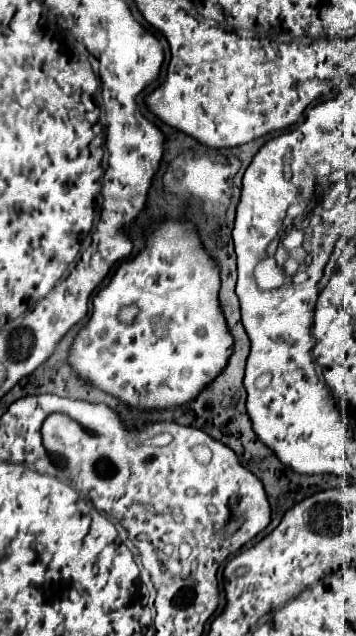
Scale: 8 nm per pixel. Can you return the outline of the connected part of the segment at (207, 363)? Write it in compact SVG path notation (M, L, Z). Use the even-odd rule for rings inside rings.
M170 219L170 221L166 221L166 223L158 225L158 227L154 227L152 233L148 235L146 249L144 249L138 257L134 257L132 261L124 261L124 263L118 267L118 271L114 273L114 277L110 279L110 283L94 297L94 313L92 313L88 325L82 327L82 331L78 333L78 339L76 339L74 345L72 345L72 353L70 353L70 365L72 365L72 369L74 369L80 377L84 377L86 381L90 381L92 385L100 387L102 391L106 391L106 393L110 393L110 395L122 399L122 401L128 403L128 405L138 407L138 409L166 409L166 407L174 407L174 405L188 403L190 399L194 399L194 397L224 369L224 365L226 365L226 361L228 361L228 355L232 353L230 347L232 347L234 341L232 341L232 337L230 337L230 333L228 333L228 329L226 329L226 321L224 321L224 317L222 317L222 313L220 313L220 307L218 307L218 289L220 289L218 269L216 269L216 265L212 263L212 259L208 257L208 253L202 249L202 243L200 243L200 239L196 237L196 231L192 229L192 225L180 223L180 221L172 221L172 219ZM156 317L162 317L164 323L168 325L168 335L166 335L166 337L156 337L156 335L152 333L152 321L154 321Z

